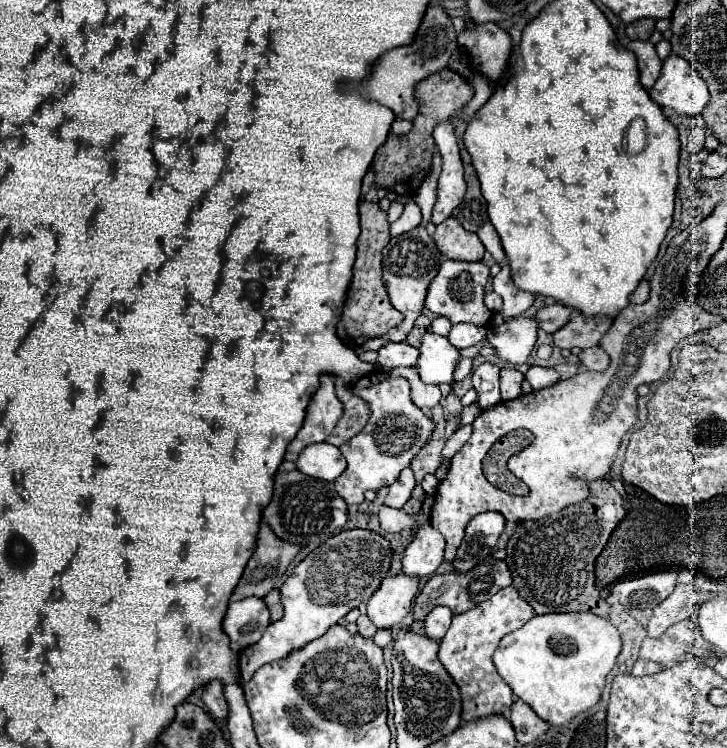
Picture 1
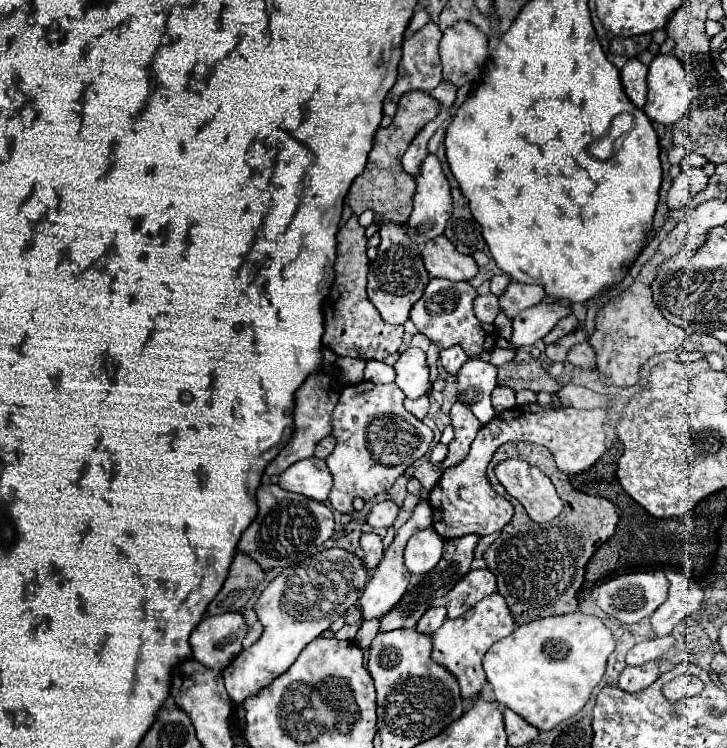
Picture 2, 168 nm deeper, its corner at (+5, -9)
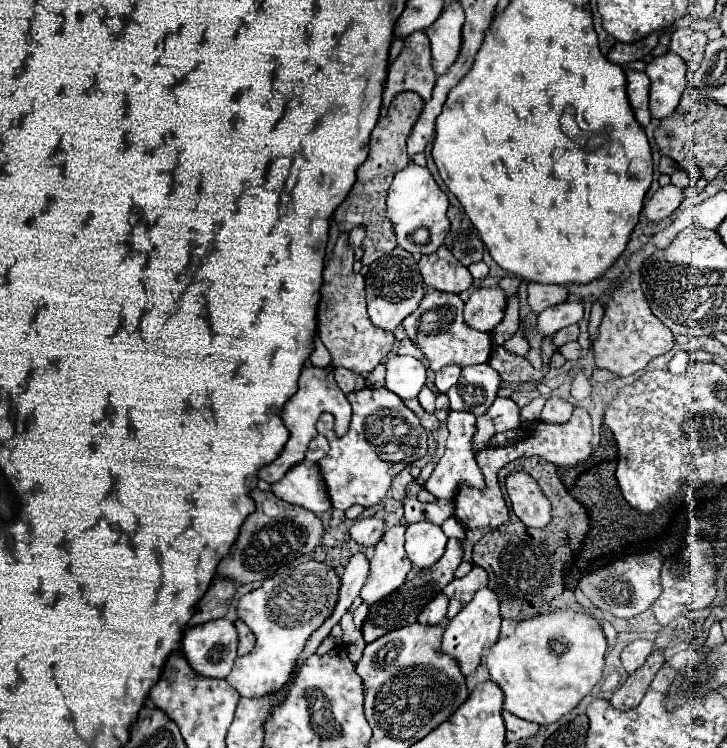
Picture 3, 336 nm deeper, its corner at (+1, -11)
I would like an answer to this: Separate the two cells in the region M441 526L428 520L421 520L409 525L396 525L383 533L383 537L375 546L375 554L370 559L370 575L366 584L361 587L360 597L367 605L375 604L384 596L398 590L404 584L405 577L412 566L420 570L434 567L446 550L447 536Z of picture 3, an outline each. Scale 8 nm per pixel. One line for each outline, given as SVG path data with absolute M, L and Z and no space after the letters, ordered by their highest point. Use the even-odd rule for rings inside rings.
M428 520L406 525L406 556L420 570L434 567L443 556L448 538L441 529Z
M396 525L383 533L383 537L375 546L375 554L370 559L370 575L367 575L366 584L361 587L360 597L367 605L375 604L384 596L398 590L404 584L411 567L414 566L407 558L404 544L406 542L406 526Z

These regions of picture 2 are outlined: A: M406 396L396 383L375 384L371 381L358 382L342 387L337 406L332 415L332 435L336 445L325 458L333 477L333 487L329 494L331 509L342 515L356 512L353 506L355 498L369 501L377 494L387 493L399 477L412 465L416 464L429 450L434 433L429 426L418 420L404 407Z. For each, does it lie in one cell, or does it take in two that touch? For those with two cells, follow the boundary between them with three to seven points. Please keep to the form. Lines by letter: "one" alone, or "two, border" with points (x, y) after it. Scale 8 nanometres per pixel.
A: one

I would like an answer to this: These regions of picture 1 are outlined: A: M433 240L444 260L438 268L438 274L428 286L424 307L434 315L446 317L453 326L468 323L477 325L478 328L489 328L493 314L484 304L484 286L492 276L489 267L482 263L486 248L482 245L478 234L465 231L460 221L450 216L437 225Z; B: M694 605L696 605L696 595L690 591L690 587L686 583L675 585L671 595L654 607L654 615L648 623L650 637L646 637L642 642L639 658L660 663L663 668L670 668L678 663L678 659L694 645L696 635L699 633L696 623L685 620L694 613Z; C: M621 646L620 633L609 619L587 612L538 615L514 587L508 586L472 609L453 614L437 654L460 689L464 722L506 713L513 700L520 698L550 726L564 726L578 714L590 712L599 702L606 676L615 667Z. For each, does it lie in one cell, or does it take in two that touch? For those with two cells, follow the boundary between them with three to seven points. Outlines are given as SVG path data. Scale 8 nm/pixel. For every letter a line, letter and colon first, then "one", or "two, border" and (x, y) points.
A: two, border (444, 259), (463, 260), (481, 260)
B: two, border (684, 620), (675, 622), (660, 636), (650, 637)
C: two, border (537, 614), (508, 632), (492, 653), (492, 663), (496, 672), (515, 697)

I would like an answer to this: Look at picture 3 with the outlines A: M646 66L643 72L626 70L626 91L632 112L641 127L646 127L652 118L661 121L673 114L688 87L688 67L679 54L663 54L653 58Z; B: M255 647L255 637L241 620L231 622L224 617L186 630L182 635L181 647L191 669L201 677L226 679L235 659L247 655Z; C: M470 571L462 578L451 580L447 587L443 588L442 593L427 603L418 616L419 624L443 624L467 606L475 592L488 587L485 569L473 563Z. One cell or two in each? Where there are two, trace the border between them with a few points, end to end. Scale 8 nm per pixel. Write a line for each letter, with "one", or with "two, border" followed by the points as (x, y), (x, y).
A: two, border (644, 70), (649, 80), (648, 107), (652, 117)
B: two, border (234, 623), (237, 635), (236, 654), (238, 656)
C: two, border (442, 593), (448, 600), (445, 614), (446, 619)

